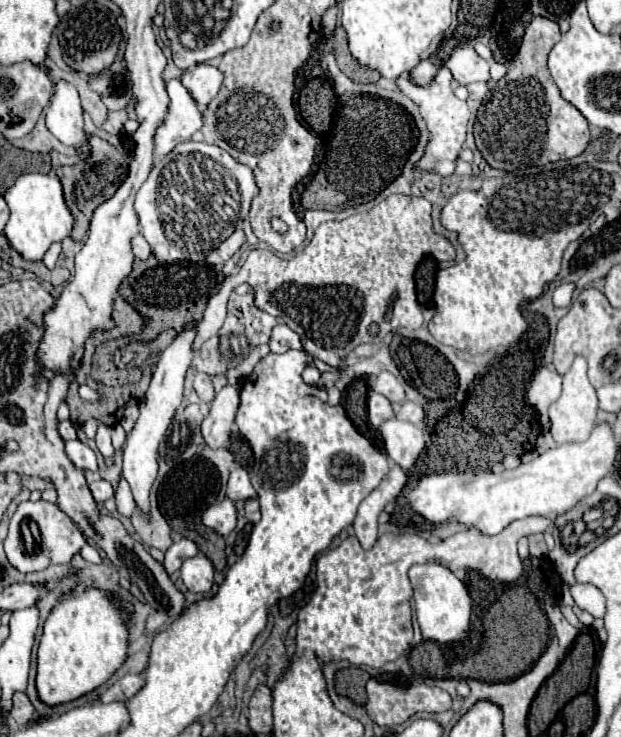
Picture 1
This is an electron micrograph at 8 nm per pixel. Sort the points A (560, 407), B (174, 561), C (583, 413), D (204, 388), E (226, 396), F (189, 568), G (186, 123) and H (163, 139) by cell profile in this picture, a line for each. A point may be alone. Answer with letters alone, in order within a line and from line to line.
A C
B
D
E
F
G H

